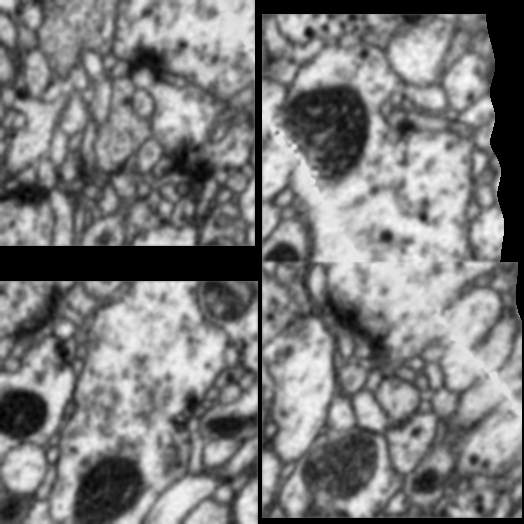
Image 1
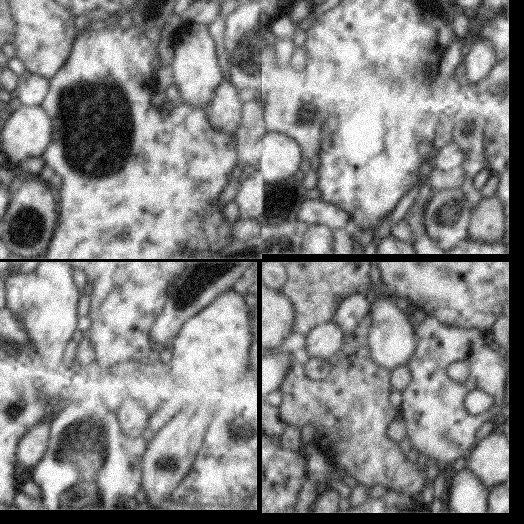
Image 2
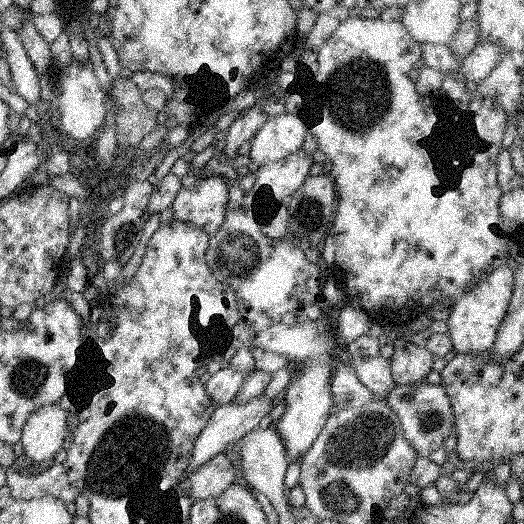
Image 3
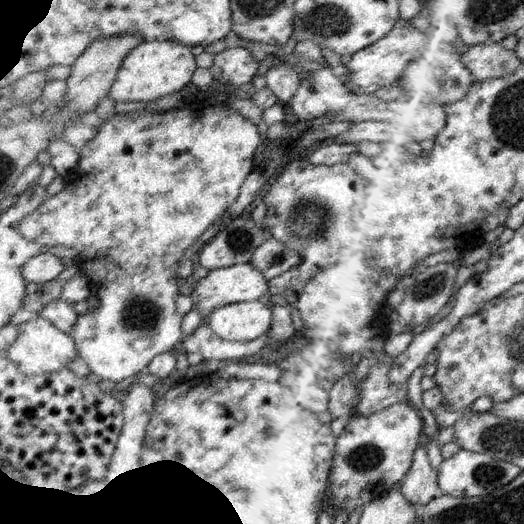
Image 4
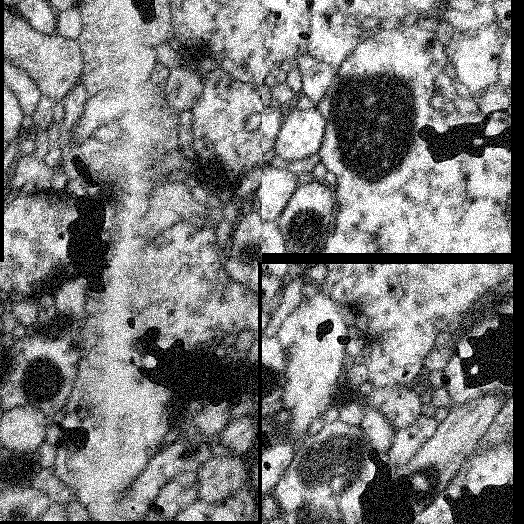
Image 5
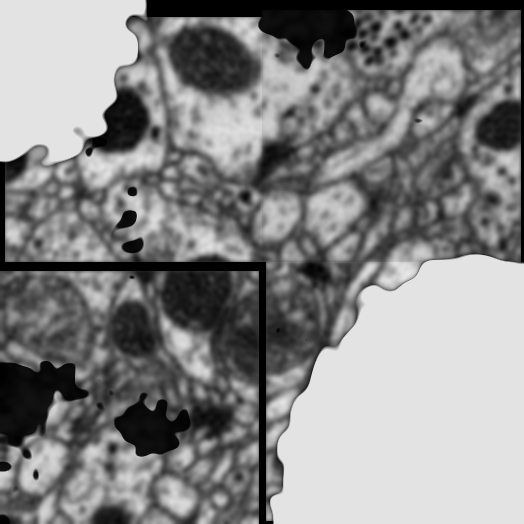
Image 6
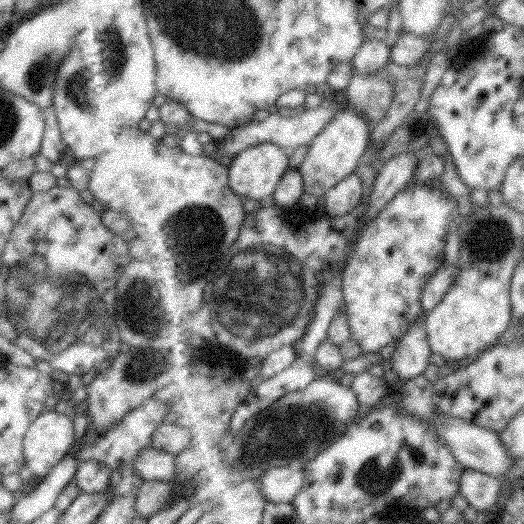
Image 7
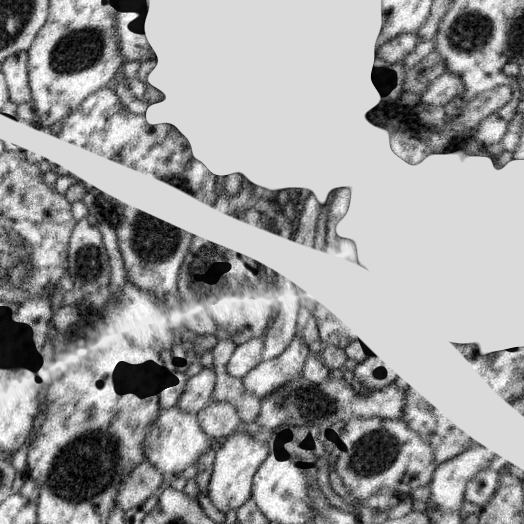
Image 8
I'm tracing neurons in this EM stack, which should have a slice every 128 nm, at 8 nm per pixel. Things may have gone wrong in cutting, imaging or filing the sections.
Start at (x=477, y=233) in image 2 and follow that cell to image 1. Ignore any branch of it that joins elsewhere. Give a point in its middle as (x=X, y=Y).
(x=207, y=518)

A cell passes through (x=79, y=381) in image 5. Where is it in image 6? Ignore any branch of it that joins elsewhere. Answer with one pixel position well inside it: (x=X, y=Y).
(x=104, y=495)

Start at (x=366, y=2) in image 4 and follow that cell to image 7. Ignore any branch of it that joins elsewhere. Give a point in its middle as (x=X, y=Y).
(x=279, y=485)

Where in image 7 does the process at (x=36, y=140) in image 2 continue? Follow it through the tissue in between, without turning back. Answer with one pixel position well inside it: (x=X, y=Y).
(x=253, y=174)

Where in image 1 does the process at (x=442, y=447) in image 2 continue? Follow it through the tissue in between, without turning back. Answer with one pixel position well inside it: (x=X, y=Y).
(x=180, y=122)

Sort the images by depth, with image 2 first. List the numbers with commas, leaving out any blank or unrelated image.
2, 5, 1, 3, 4, 8, 6, 7

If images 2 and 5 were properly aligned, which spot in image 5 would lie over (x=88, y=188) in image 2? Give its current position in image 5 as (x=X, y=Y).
(x=365, y=190)

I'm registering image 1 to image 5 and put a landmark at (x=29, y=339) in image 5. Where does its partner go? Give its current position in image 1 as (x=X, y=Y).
(x=19, y=376)

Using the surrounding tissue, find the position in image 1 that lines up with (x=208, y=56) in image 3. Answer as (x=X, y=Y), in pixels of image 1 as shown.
(x=202, y=65)

